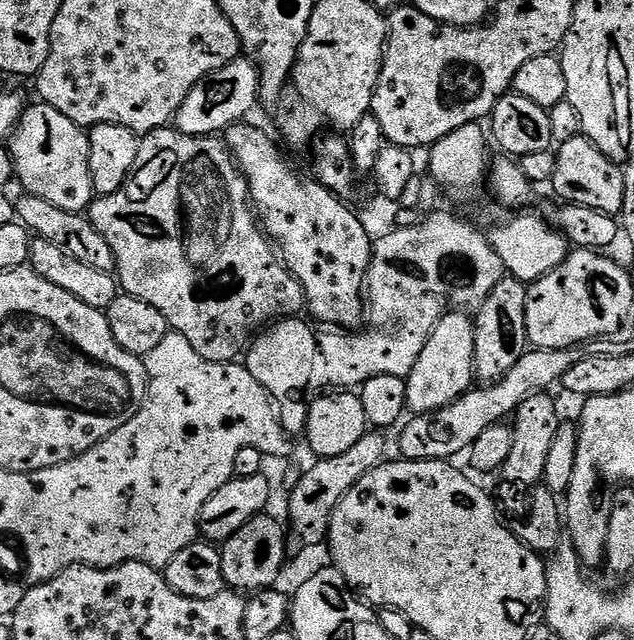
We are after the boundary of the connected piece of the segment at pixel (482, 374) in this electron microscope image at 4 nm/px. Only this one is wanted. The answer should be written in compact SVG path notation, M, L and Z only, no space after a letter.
M507 276L491 288L489 295L476 307L475 321L475 374L482 383L497 382L525 355L529 346L527 336L527 296L526 283Z

